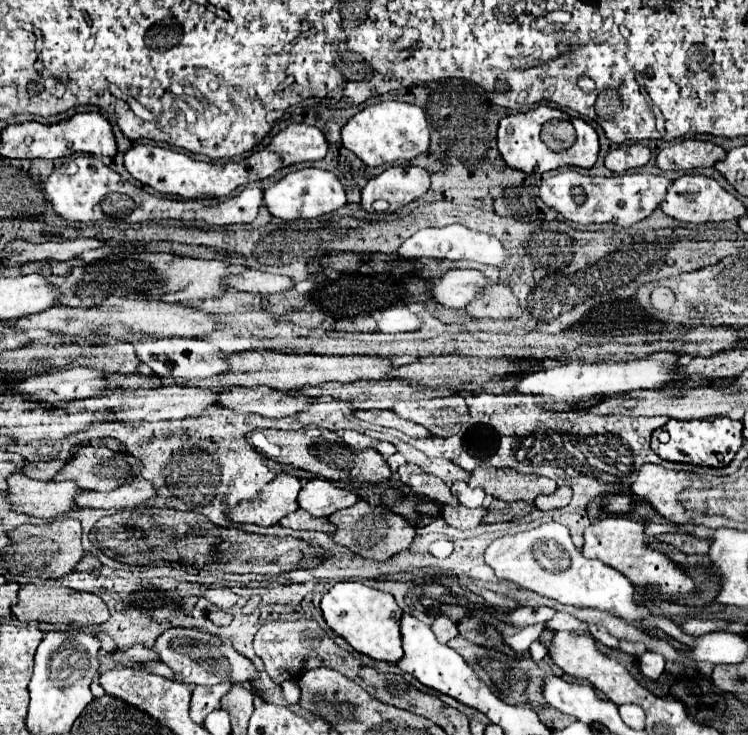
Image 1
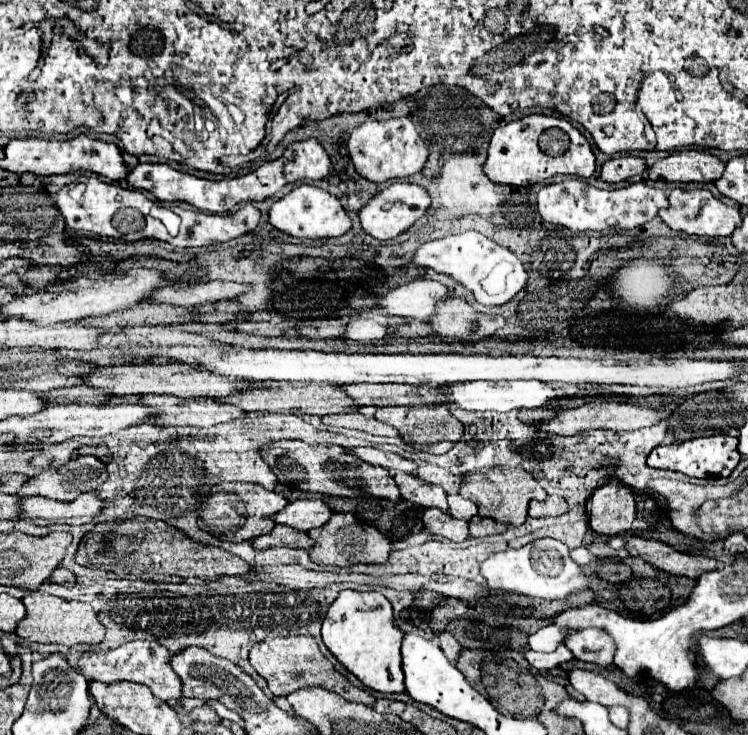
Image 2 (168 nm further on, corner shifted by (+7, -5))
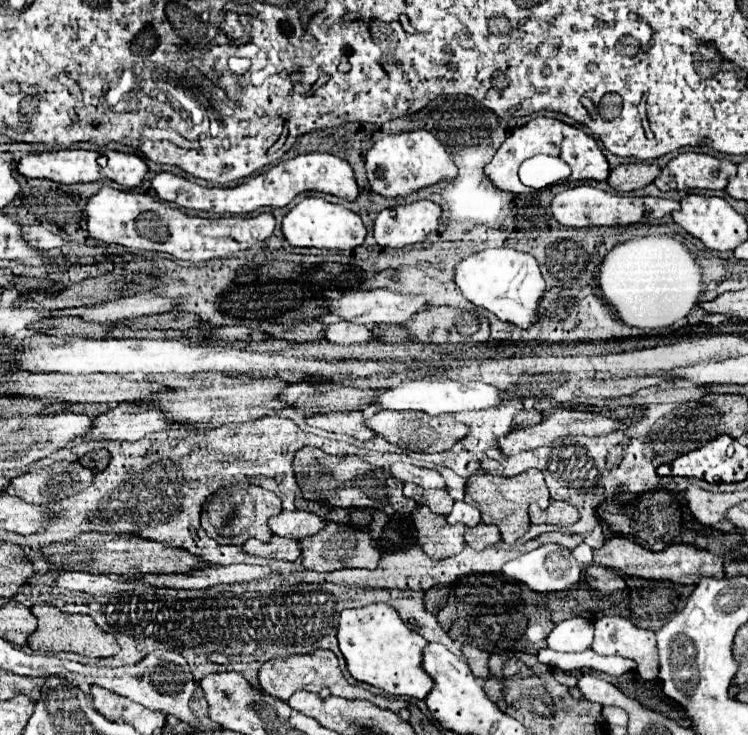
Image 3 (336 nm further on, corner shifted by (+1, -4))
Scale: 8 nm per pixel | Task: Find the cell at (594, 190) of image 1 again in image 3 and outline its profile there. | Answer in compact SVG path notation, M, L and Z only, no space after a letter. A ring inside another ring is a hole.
M579 185L573 189L567 189L559 193L553 203L551 211L553 217L565 225L565 227L613 227L613 225L631 225L631 223L649 223L655 219L661 219L669 215L671 211L679 209L677 201L671 199L659 199L659 197L631 197L631 195L613 195L605 193L591 185Z

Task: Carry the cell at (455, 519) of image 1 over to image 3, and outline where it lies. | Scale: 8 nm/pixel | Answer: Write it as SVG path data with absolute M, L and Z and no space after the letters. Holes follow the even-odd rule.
M419 507L413 513L413 525L417 529L419 547L435 561L457 555L465 547L465 525L449 525L443 515L437 515L427 507Z

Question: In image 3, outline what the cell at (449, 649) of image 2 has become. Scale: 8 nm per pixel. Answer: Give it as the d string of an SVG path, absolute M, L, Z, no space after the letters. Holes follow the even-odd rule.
M465 645L463 647L463 655L465 655L465 661L469 663L471 671L475 677L479 679L489 679L489 667L487 667L487 661L489 661L489 653L487 651L481 651L473 645Z

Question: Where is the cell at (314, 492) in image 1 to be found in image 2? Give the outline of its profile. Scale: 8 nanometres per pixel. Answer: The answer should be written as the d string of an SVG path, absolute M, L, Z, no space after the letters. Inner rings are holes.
M301 498L301 500L289 502L281 512L273 516L273 520L277 524L289 524L297 530L309 532L311 528L323 526L331 518L331 514L333 510L323 500Z

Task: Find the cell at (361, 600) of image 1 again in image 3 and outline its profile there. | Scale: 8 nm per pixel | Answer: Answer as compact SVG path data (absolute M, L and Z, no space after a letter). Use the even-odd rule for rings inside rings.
M379 603L343 611L337 639L347 661L347 669L355 681L383 689L389 695L407 695L413 699L425 699L435 685L431 675L421 665L427 641L407 629L397 611L389 605Z

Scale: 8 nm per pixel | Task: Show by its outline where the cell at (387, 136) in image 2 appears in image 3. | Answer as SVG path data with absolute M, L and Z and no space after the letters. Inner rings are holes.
M423 129L389 135L377 141L367 151L365 169L367 169L371 189L391 199L407 197L411 193L417 193L419 189L425 189L441 181L453 181L457 177L457 167L449 157L449 153L445 151L445 147L429 131L423 131Z

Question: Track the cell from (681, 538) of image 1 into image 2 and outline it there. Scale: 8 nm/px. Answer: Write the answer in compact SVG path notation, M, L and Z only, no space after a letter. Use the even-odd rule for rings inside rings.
M631 536L627 540L627 550L631 552L631 556L641 556L665 572L681 574L681 576L689 576L689 578L697 578L703 572L717 568L715 558L683 554L665 542L647 540L647 538L639 538L639 536Z

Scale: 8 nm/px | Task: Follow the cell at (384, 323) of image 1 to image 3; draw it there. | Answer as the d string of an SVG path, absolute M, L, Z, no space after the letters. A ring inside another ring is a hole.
M337 321L323 329L323 337L331 343L349 345L349 343L367 343L373 339L373 333L371 333L371 327L355 325L349 321Z

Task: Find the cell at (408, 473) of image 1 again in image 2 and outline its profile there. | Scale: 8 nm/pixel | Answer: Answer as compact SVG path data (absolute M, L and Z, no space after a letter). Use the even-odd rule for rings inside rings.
M397 472L395 482L405 500L415 502L423 508L439 508L441 512L447 512L447 494L441 486L429 484L407 472Z

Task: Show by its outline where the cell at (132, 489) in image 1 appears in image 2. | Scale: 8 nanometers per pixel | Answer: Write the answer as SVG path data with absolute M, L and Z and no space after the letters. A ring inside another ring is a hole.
M93 492L79 494L73 502L61 502L61 500L51 500L51 498L41 498L41 496L29 496L23 502L23 516L29 518L39 526L47 524L87 524L105 508L105 498L97 498Z

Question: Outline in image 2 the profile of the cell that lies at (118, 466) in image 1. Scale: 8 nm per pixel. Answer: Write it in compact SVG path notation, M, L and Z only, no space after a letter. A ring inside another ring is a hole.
M77 456L61 468L49 468L33 476L17 494L73 500L83 492L93 492L105 482L107 466L95 456Z

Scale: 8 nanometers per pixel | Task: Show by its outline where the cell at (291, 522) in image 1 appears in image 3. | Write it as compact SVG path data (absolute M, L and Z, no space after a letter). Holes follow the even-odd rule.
M273 535L269 543L263 541L245 541L243 543L243 553L247 555L257 555L257 557L267 557L267 559L283 559L283 561L295 561L301 557L299 541L289 539L289 537L277 537Z

